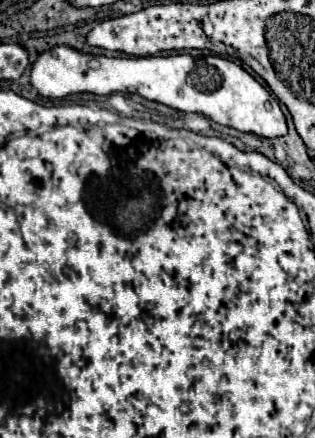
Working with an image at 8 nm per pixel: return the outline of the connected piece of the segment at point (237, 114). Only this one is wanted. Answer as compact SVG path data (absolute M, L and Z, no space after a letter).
M56 46L50 52L38 56L32 64L30 84L46 98L64 98L68 94L140 94L146 100L154 100L172 106L182 112L198 112L216 124L236 128L240 132L252 132L264 138L286 136L288 126L282 108L274 94L270 94L260 82L254 80L242 66L222 56L192 58L190 54L172 56L144 56L144 58L106 58L90 56L68 46Z

